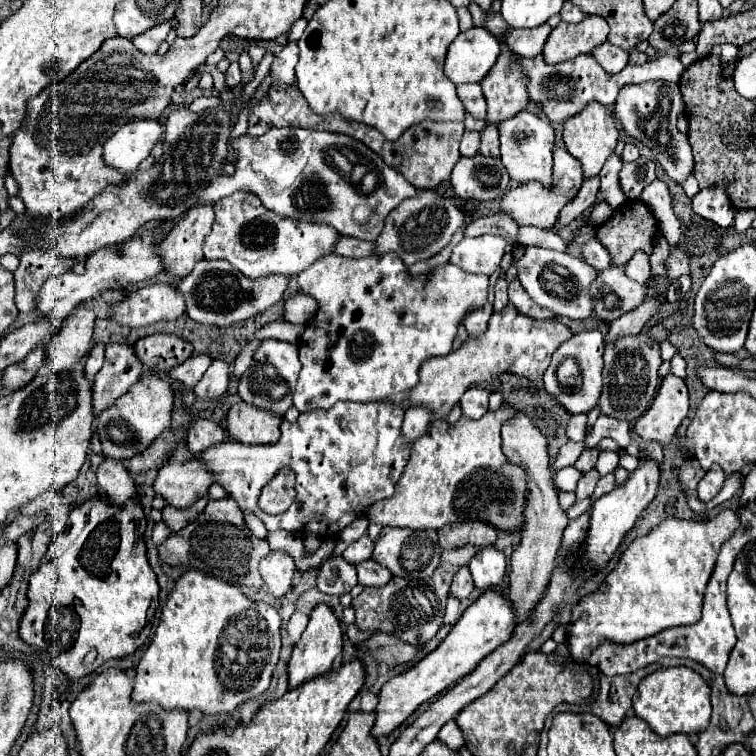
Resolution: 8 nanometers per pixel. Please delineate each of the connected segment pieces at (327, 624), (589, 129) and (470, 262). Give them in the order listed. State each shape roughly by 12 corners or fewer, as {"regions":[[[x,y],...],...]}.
{"regions":[[[318,603],[294,645],[290,687],[328,673],[342,653],[342,623]],[[590,101],[566,119],[566,151],[598,175],[618,143],[612,109]],[[498,235],[464,237],[450,263],[490,277],[506,241]]]}

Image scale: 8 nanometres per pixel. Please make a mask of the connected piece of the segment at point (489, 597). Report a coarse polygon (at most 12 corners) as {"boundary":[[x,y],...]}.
{"boundary":[[486,591],[422,661],[384,683],[372,737],[456,685],[514,631]]}

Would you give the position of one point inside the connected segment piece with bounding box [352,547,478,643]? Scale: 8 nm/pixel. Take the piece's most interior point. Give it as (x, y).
(413, 610)

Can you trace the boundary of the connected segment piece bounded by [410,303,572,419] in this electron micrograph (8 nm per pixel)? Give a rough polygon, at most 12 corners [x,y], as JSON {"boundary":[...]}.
{"boundary":[[512,303],[486,333],[428,359],[412,405],[444,419],[478,381],[540,381],[570,337]]}

